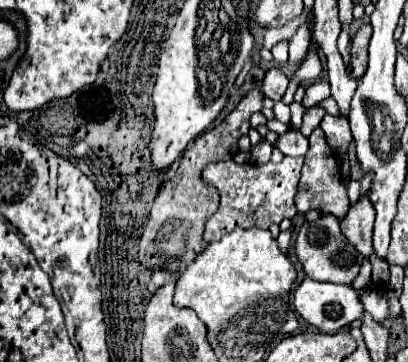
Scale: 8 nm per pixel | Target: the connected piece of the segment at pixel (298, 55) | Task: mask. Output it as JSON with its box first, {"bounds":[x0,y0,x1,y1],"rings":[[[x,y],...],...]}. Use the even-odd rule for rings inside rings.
{"bounds":[289,23,309,63],"rings":[[[307,23],[295,33],[295,37],[289,41],[289,63],[301,63],[305,59],[309,47],[309,29]]]}

